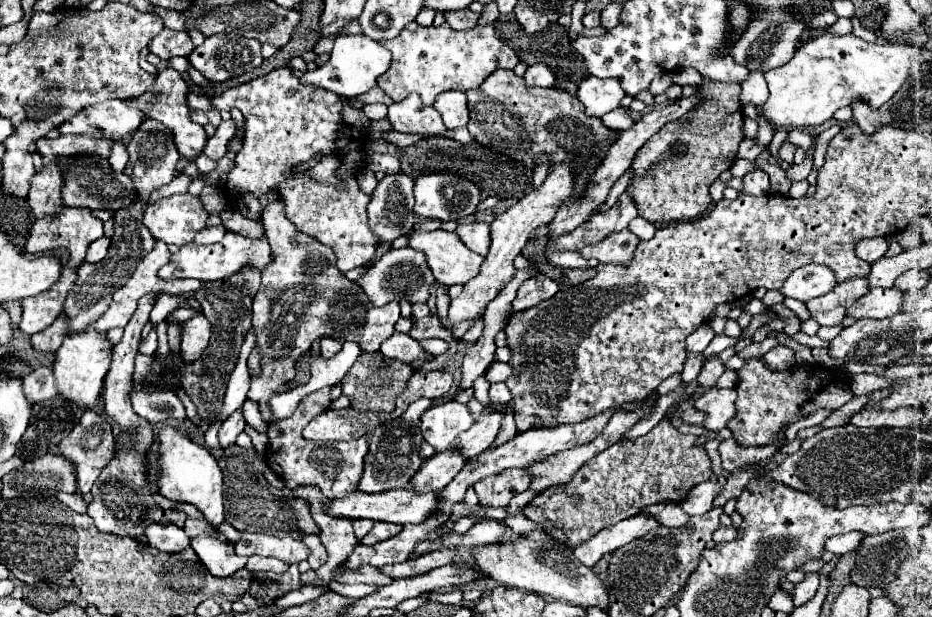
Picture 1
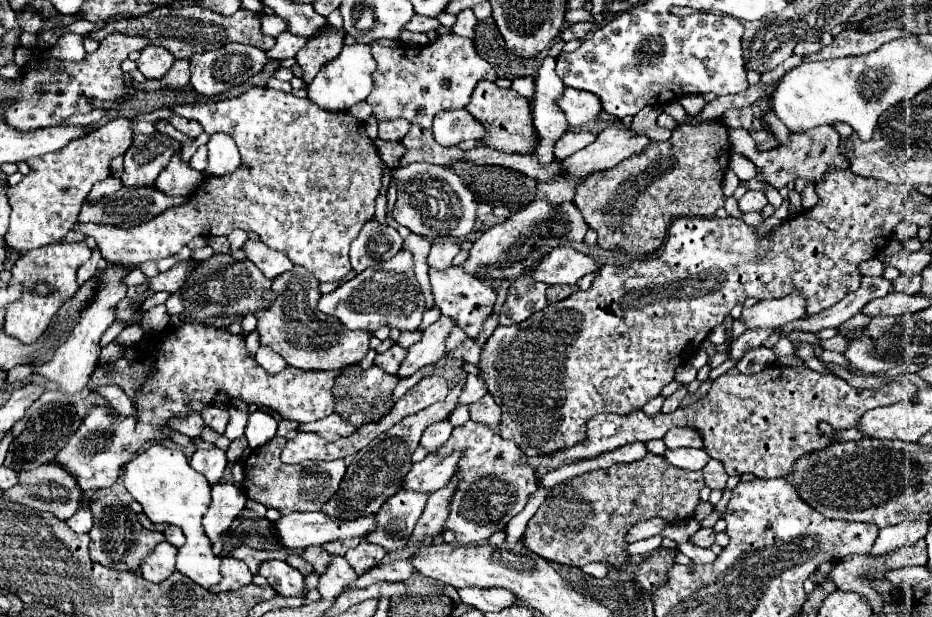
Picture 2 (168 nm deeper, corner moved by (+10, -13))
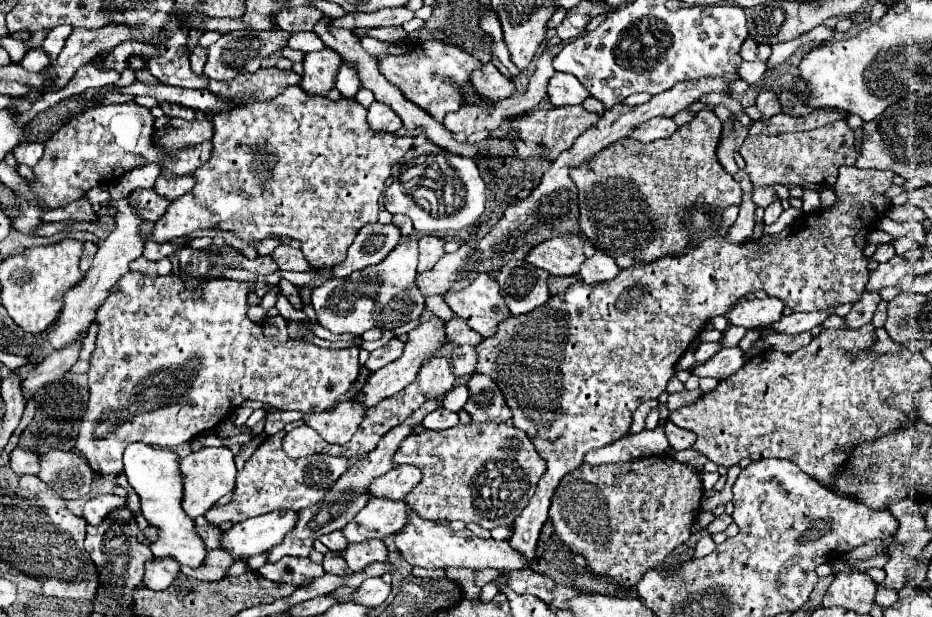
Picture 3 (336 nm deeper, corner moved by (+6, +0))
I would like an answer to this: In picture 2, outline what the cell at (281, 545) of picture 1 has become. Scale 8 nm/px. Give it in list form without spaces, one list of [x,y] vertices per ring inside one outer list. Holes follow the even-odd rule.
[[[282,560],[264,562],[260,576],[264,576],[280,596],[304,596],[304,576]]]

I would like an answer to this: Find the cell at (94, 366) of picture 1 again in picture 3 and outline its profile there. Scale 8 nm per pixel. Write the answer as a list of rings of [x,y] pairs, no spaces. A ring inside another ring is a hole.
[[[128,199],[114,201],[114,207],[118,209],[118,213],[116,213],[116,229],[100,243],[98,253],[96,253],[96,257],[92,261],[92,267],[88,269],[84,279],[76,287],[66,291],[66,295],[64,295],[64,305],[62,305],[62,311],[60,311],[60,317],[58,317],[58,327],[48,337],[48,341],[50,341],[50,345],[54,349],[62,349],[66,345],[72,345],[90,327],[90,323],[94,323],[96,311],[100,309],[100,305],[108,297],[108,291],[112,287],[116,287],[116,283],[126,273],[130,273],[130,263],[142,255],[144,239],[138,235],[138,225],[142,223],[142,219],[128,205]]]

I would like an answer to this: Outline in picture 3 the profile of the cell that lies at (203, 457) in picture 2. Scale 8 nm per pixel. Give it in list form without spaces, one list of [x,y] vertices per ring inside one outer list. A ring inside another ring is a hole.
[[[202,447],[200,451],[192,451],[188,457],[180,461],[180,471],[186,479],[182,507],[192,519],[204,515],[222,495],[234,489],[236,465],[234,465],[234,453],[228,447]]]

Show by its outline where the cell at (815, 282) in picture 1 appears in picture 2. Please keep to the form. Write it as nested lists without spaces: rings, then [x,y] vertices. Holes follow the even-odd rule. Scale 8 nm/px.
[[[792,294],[780,300],[760,300],[756,306],[744,308],[740,320],[744,322],[746,330],[756,328],[774,330],[802,316],[806,316],[804,298],[800,294]]]

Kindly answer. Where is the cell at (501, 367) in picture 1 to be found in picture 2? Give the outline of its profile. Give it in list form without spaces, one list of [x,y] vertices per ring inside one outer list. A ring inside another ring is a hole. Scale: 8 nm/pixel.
[[[468,376],[466,384],[464,384],[464,390],[458,398],[458,406],[460,404],[472,404],[476,400],[480,400],[480,396],[484,396],[488,390],[484,388],[484,382],[478,378],[478,376]]]

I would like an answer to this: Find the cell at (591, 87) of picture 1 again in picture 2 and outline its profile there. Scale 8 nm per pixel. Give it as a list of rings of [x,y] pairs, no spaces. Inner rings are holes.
[[[564,88],[558,98],[558,108],[564,112],[570,126],[582,126],[592,122],[600,114],[600,102],[590,92],[578,92],[576,88]]]

